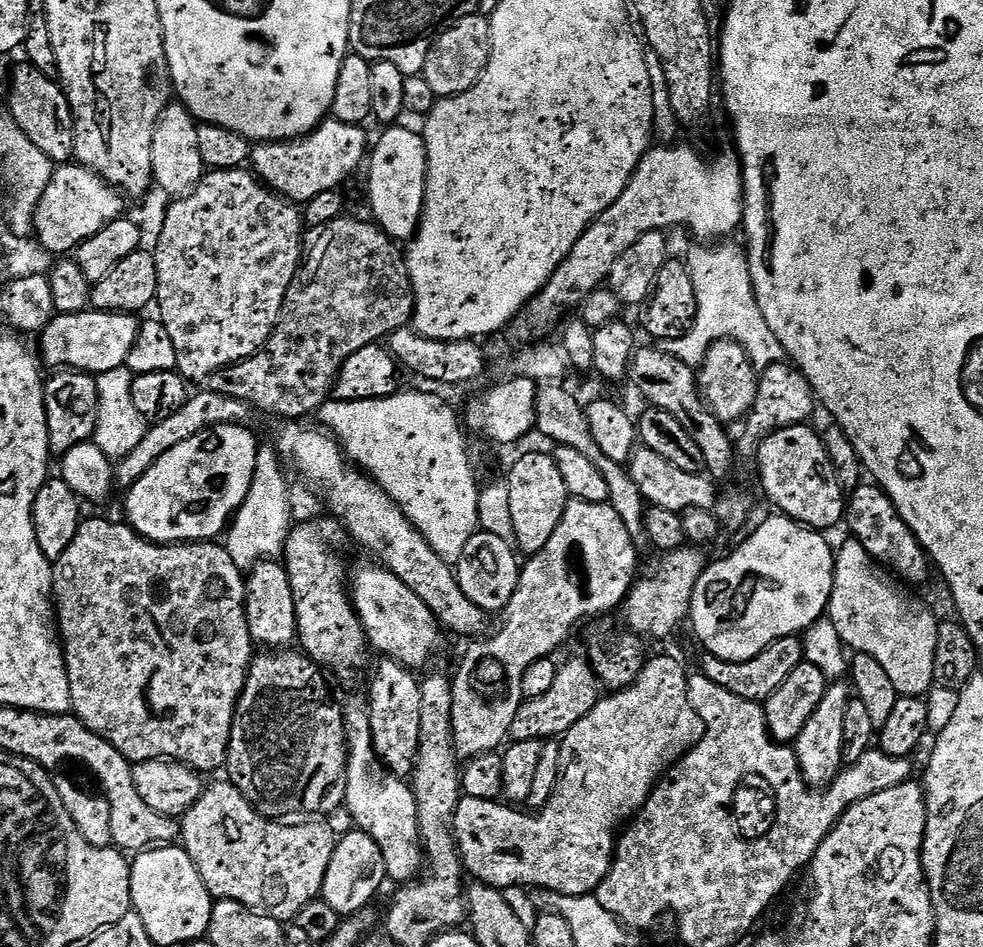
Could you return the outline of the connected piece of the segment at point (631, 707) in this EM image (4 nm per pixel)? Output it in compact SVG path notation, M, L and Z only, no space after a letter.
M656 656L647 661L643 670L640 672L640 677L636 679L635 684L631 684L628 688L621 688L619 690L613 691L611 694L608 694L608 697L597 699L596 705L594 706L594 710L590 710L590 714L586 714L586 718L582 718L582 722L578 722L578 726L574 726L564 737L562 738L562 748L565 753L573 752L576 757L573 758L572 761L565 763L563 765L561 774L560 774L560 781L554 786L554 794L550 797L547 804L544 805L543 808L539 809L535 814L531 811L523 810L524 812L516 812L520 810L513 810L507 803L504 802L497 802L495 800L483 800L482 798L470 798L469 796L464 796L458 802L458 810L454 816L454 822L452 823L452 831L456 833L456 844L460 847L460 858L464 862L464 867L466 869L467 875L469 877L475 878L479 883L482 884L489 884L492 888L498 889L505 889L505 888L515 888L517 886L525 889L525 890L543 890L546 892L557 892L558 894L562 894L563 896L591 896L595 893L596 888L599 884L604 881L606 878L606 874L612 868L612 858L616 854L616 841L618 839L618 829L621 826L627 825L629 821L631 821L632 817L636 815L637 812L640 811L640 808L645 802L648 801L648 795L652 792L652 789L657 780L660 779L661 776L664 775L665 772L668 771L672 765L676 764L684 755L689 752L690 749L697 747L705 739L705 726L702 722L702 718L695 713L694 706L691 705L690 698L688 697L688 679L689 673L684 673L684 668L682 665L679 664L678 661L675 660L672 656Z

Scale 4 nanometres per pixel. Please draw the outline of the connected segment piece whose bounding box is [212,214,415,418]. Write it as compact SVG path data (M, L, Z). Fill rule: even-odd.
M345 214L336 221L335 224L329 225L328 230L320 230L315 233L316 236L306 248L306 255L303 257L300 269L296 271L296 278L292 281L287 298L284 299L284 310L282 319L272 334L272 339L264 345L263 349L252 355L249 360L242 360L239 364L231 364L228 368L223 368L221 372L215 372L212 376L216 379L216 392L222 394L227 400L242 400L245 404L253 409L261 408L264 412L273 412L276 416L292 416L288 418L304 418L319 413L320 407L328 403L330 393L333 391L336 375L342 370L342 366L350 354L358 354L362 346L371 344L380 344L385 338L388 338L392 332L400 328L409 327L413 323L413 312L415 310L415 288L412 285L412 279L408 273L408 261L401 245L396 240L388 236L380 228L379 224L364 220L351 220L351 215Z

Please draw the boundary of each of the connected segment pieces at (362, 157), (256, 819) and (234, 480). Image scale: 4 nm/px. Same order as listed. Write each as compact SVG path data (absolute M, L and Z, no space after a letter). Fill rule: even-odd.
M335 118L325 119L319 127L313 129L307 136L290 143L281 141L279 145L274 142L262 142L252 149L251 159L256 160L255 167L263 173L282 172L288 174L284 180L284 188L294 188L293 201L305 204L310 198L322 194L325 190L340 188L343 181L348 179L360 166L365 163L368 156L370 140L361 125L342 123Z
M230 782L211 784L194 802L189 812L182 817L182 847L194 862L202 882L206 882L208 893L216 900L233 900L245 904L254 912L262 912L273 916L281 922L295 921L297 914L314 899L326 878L326 870L330 866L330 858L334 858L334 850L338 839L324 822L277 822L266 819L257 812L256 807L244 797Z
M243 423L213 424L204 432L194 434L186 442L178 442L174 450L162 454L134 482L132 488L127 489L128 516L127 523L139 536L153 540L155 544L183 544L185 542L212 542L216 536L229 527L230 521L239 511L251 488L254 478L258 441L250 429L244 428Z

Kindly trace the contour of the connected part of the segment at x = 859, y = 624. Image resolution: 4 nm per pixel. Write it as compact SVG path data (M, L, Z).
M848 538L841 548L835 549L834 555L836 565L834 566L832 597L828 600L826 614L837 627L842 644L853 653L869 652L871 656L878 658L886 674L890 674L890 682L894 682L900 696L923 697L924 691L936 680L934 654L938 646L938 630L941 621L936 620L935 614L918 597L911 596L907 592L909 589L893 573L877 564L875 557L868 553L862 542Z

